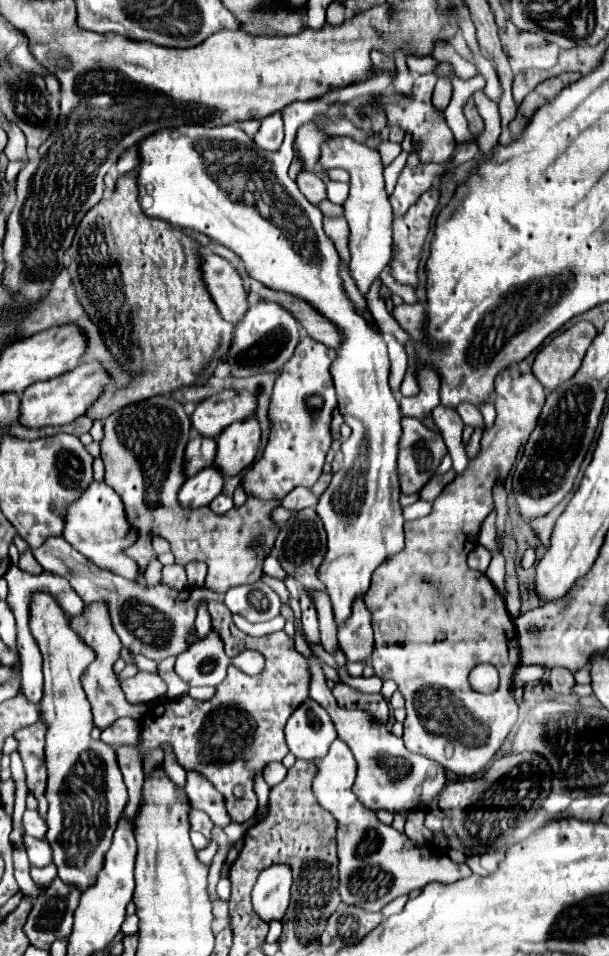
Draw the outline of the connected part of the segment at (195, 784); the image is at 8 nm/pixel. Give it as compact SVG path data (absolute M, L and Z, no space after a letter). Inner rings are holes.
M191 770L187 772L185 790L189 792L189 800L193 808L207 812L215 826L225 828L231 822L225 810L223 796L217 792L217 788L213 788L211 782L207 782L207 778L201 778L199 772L191 772Z

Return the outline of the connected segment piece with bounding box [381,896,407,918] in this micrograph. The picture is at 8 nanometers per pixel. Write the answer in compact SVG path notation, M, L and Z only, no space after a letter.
M399 896L399 898L395 898L391 904L387 904L387 906L381 910L383 918L387 918L387 916L393 916L393 914L399 914L399 912L403 910L405 902L407 902L407 896Z

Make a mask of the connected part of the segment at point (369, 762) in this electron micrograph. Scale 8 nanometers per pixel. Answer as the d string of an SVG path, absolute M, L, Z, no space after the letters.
M319 658L309 660L309 668L311 668L311 676L313 676L309 696L311 696L311 700L321 704L329 712L339 738L351 748L351 752L357 760L355 794L359 796L359 800L367 808L387 808L387 810L401 812L401 814L405 814L405 810L409 810L417 802L429 804L445 784L443 766L435 764L433 760L429 760L421 754L409 752L403 746L403 742L397 740L397 736L393 736L385 724L377 724L369 712L339 708L329 686L325 684L325 676L323 676L323 670L319 668L317 660Z

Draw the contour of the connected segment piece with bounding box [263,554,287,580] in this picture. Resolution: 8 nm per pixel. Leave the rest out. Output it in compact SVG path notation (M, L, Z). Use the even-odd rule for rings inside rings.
M271 554L271 556L267 556L267 560L265 560L265 574L267 576L271 576L271 578L277 578L277 580L285 580L287 578L287 572L281 568L281 564L279 564L279 560Z

